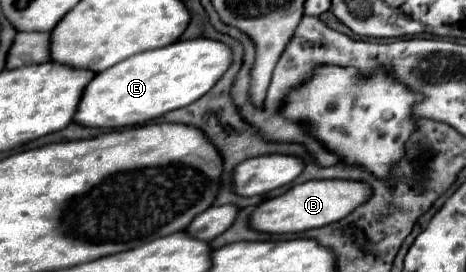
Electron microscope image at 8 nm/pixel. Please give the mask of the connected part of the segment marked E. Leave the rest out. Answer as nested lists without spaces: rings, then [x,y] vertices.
[[[179,40],[165,48],[131,56],[93,76],[85,86],[73,120],[91,128],[127,128],[151,122],[171,110],[189,106],[207,94],[231,66],[231,48],[217,40]]]

